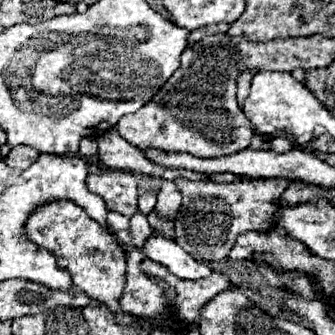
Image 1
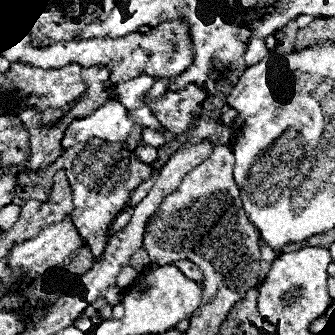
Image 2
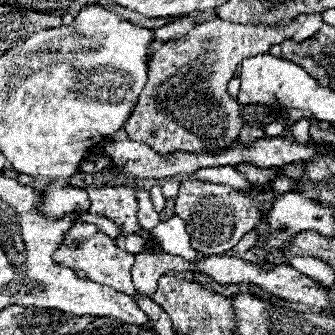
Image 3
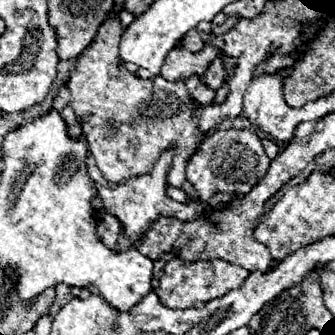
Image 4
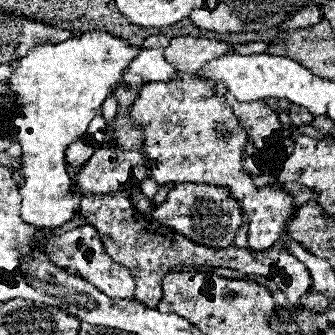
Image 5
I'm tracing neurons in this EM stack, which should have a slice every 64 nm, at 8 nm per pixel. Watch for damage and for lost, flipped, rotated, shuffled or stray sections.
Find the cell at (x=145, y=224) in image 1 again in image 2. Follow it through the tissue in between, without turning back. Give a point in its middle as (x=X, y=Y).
(x=142, y=118)

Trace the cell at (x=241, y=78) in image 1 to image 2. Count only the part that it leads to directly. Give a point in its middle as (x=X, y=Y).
(x=188, y=269)

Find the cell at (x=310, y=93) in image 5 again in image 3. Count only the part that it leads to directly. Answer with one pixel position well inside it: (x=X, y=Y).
(x=267, y=80)

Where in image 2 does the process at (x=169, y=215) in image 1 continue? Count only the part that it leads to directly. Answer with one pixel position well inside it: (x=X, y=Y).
(x=148, y=153)

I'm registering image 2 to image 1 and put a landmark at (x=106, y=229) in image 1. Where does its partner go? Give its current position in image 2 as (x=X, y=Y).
(x=147, y=83)

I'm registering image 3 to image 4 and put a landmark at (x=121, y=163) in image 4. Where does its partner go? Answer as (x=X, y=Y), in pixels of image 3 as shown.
(x=150, y=128)

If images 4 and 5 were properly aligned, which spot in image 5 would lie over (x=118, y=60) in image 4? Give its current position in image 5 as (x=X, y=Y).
(x=226, y=64)

